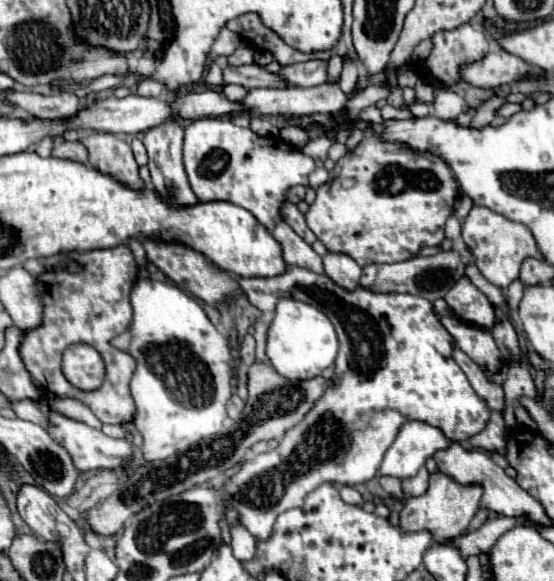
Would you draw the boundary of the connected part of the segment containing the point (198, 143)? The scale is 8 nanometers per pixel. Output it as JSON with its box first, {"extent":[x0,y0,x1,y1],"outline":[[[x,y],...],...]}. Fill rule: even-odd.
{"extent":[183,120,315,232],"outline":[[[193,120],[185,128],[183,164],[185,164],[185,172],[187,172],[187,178],[189,178],[191,190],[195,192],[199,202],[225,200],[225,202],[237,204],[237,206],[249,210],[259,220],[259,224],[263,224],[269,232],[281,220],[279,208],[285,202],[287,190],[291,186],[297,186],[297,184],[305,186],[309,174],[315,170],[315,160],[311,156],[303,154],[301,148],[295,148],[281,138],[257,136],[249,128],[235,126],[229,120]]]}

